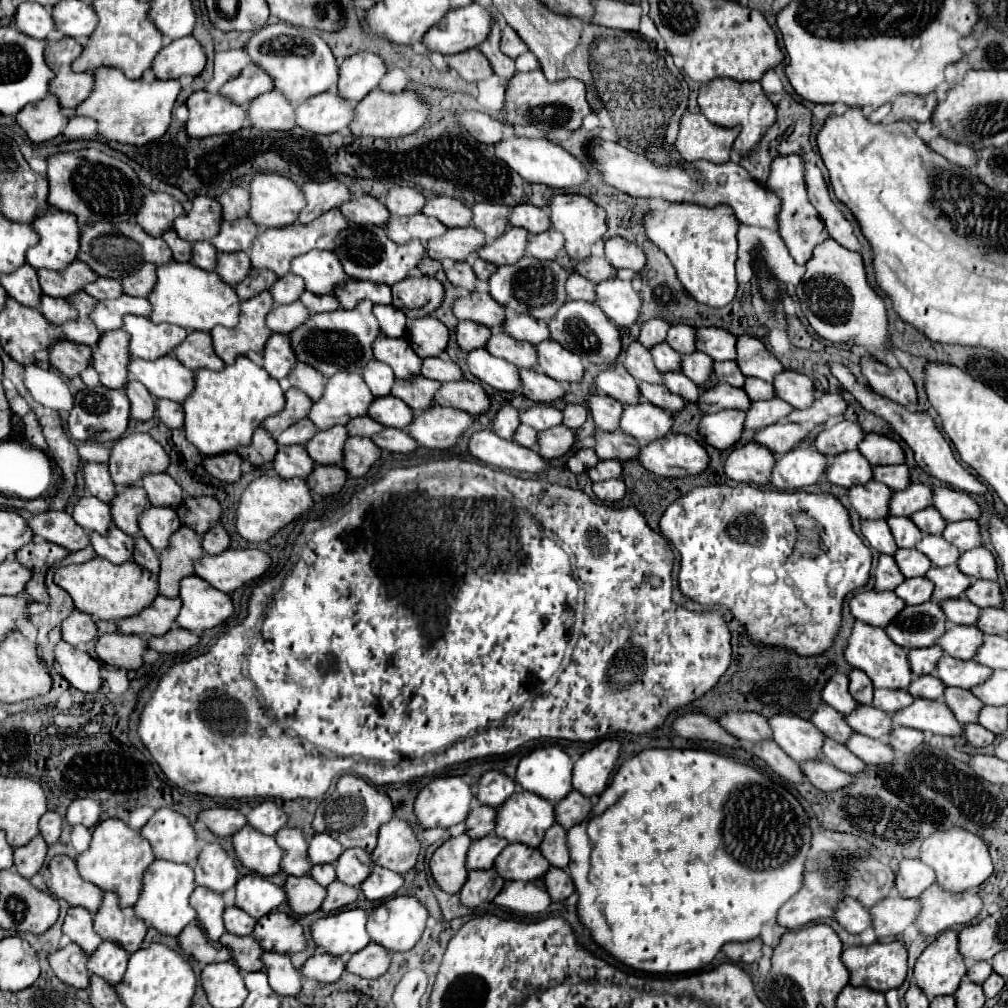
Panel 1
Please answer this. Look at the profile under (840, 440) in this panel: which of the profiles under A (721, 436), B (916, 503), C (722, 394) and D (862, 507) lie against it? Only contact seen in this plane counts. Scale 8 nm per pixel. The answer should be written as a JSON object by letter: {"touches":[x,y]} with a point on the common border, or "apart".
{"A":"apart","B":"apart","C":"apart","D":"apart"}

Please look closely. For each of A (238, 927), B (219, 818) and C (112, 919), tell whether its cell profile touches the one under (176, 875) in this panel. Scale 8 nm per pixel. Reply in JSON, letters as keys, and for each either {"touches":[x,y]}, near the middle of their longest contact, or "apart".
{"A":"apart","B":"apart","C":{"touches":[139,917]}}

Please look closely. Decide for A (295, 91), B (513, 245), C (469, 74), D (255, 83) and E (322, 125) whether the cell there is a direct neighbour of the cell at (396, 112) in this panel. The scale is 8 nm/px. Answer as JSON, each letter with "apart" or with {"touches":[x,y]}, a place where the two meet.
{"A":"apart","B":"apart","C":"apart","D":"apart","E":{"touches":[352,118]}}

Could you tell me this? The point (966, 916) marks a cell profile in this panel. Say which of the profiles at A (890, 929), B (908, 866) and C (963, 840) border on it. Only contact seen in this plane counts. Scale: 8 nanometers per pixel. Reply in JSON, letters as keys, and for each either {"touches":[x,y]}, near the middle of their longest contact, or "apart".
{"A":{"touches":[918,910]},"B":{"touches":[925,889]},"C":{"touches":[954,892]}}

